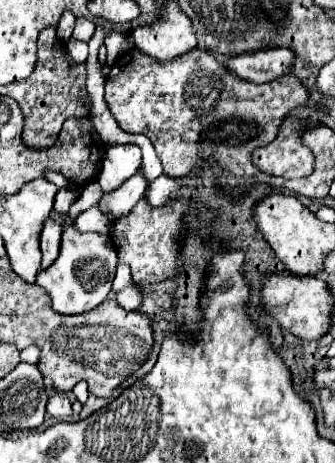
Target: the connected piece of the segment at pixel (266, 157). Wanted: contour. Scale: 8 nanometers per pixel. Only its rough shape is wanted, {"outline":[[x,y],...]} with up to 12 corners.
{"outline":[[301,117],[253,151],[267,175],[307,177],[313,155],[299,143]]}

